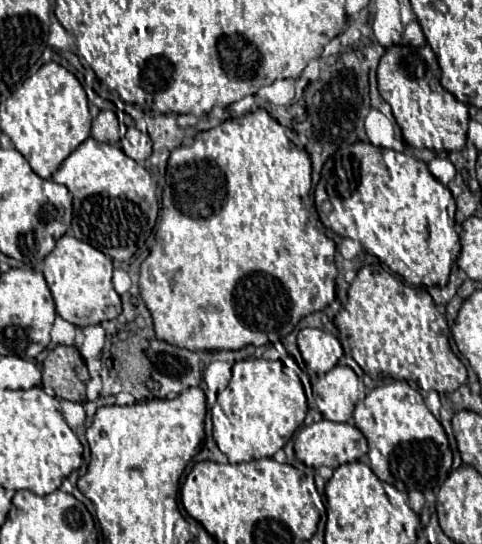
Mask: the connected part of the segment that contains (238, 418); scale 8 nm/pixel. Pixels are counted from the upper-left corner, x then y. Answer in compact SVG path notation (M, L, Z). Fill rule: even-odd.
M269 346L261 358L234 363L228 386L212 407L214 441L230 463L272 457L304 423L307 399L314 398L309 378L303 371L300 374L299 366L290 355L286 353L286 359L277 356L276 349Z

